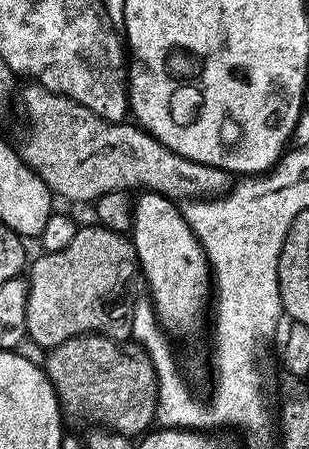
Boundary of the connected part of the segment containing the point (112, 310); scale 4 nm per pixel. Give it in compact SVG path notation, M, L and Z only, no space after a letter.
M83 225L67 249L41 255L29 267L27 333L32 344L54 349L81 335L105 335L120 341L131 335L133 307L123 300L123 294L141 268L135 244L126 234Z

